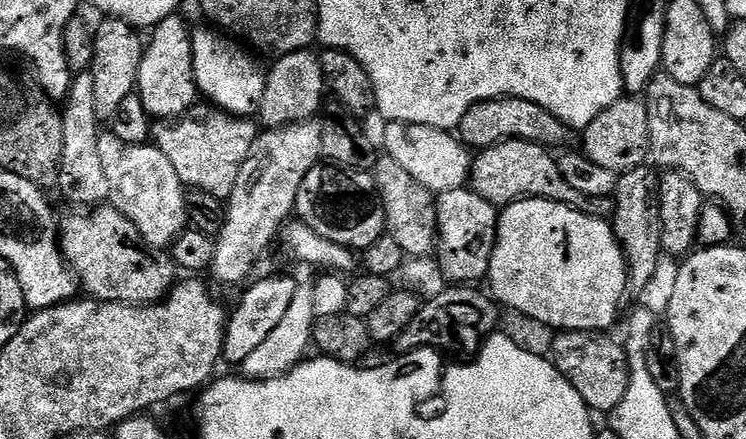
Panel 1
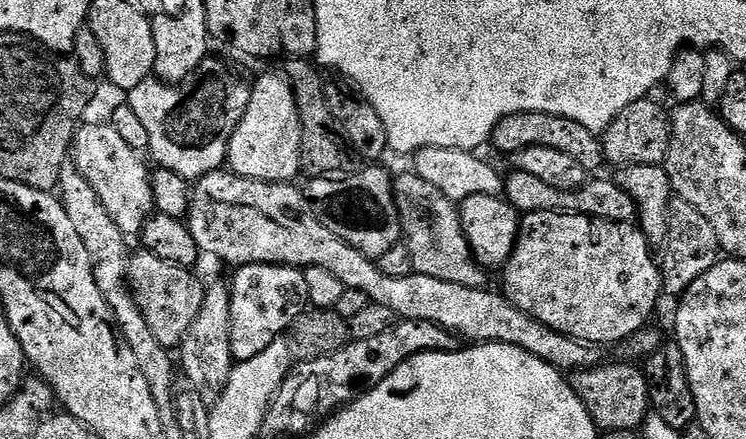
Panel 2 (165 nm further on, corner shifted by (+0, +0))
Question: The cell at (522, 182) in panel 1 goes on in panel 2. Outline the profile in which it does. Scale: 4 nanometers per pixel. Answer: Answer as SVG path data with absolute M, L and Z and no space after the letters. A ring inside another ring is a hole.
M515 170L509 171L509 173L507 173L504 181L503 195L521 214L529 212L571 212L573 216L592 216L596 220L609 220L619 224L630 224L636 220L634 198L630 198L630 194L626 194L626 190L622 190L622 186L618 186L615 179L596 180L600 178L592 178L578 190L554 190L554 186L549 186L547 182L541 182L539 178L534 178L531 174L524 174Z

